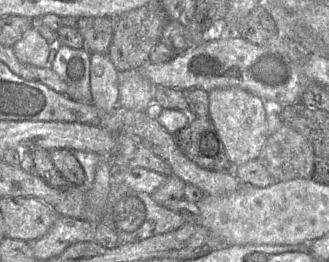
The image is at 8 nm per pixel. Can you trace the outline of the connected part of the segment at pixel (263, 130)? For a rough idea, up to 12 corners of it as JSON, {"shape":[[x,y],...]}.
{"shape":[[235,87],[208,94],[232,165],[257,159],[270,106]]}

